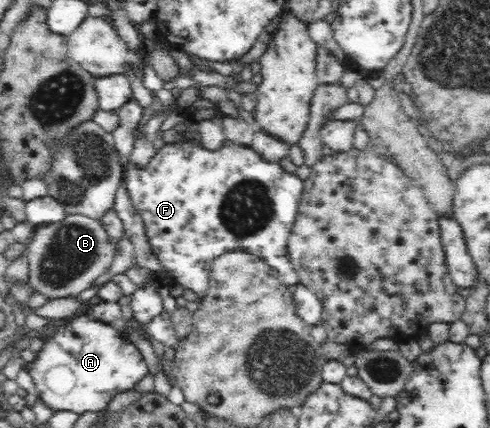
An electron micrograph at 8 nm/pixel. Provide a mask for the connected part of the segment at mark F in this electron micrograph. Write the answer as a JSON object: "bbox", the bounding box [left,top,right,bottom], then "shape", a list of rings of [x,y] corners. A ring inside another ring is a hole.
{"bbox":[123,140,304,298],"shape":[[[229,140],[222,141],[220,149],[216,149],[216,151],[209,151],[199,142],[178,142],[175,144],[165,144],[162,149],[158,149],[146,169],[138,169],[135,165],[130,163],[128,171],[123,175],[124,178],[126,178],[126,188],[128,188],[128,192],[130,192],[134,200],[134,206],[136,206],[136,209],[140,212],[140,216],[142,216],[145,225],[145,234],[148,242],[150,242],[150,246],[152,246],[152,252],[158,256],[160,264],[164,266],[163,275],[171,278],[172,281],[180,282],[184,288],[190,289],[196,293],[198,298],[204,297],[208,292],[210,271],[214,258],[226,252],[236,250],[262,258],[267,265],[270,266],[274,277],[280,283],[292,287],[299,282],[298,274],[296,270],[294,270],[287,252],[287,239],[290,237],[291,227],[294,225],[297,213],[299,212],[298,204],[303,193],[304,182],[298,175],[295,175],[294,172],[288,173],[279,162],[268,161],[268,159],[265,159],[250,146],[241,146]]]}

